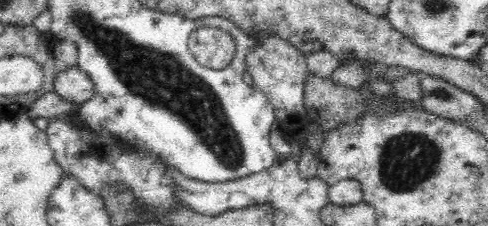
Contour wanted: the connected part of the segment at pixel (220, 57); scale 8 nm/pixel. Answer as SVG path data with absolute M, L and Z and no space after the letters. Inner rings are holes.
M200 27L189 37L189 51L201 66L211 70L224 69L234 58L235 42L220 29Z

